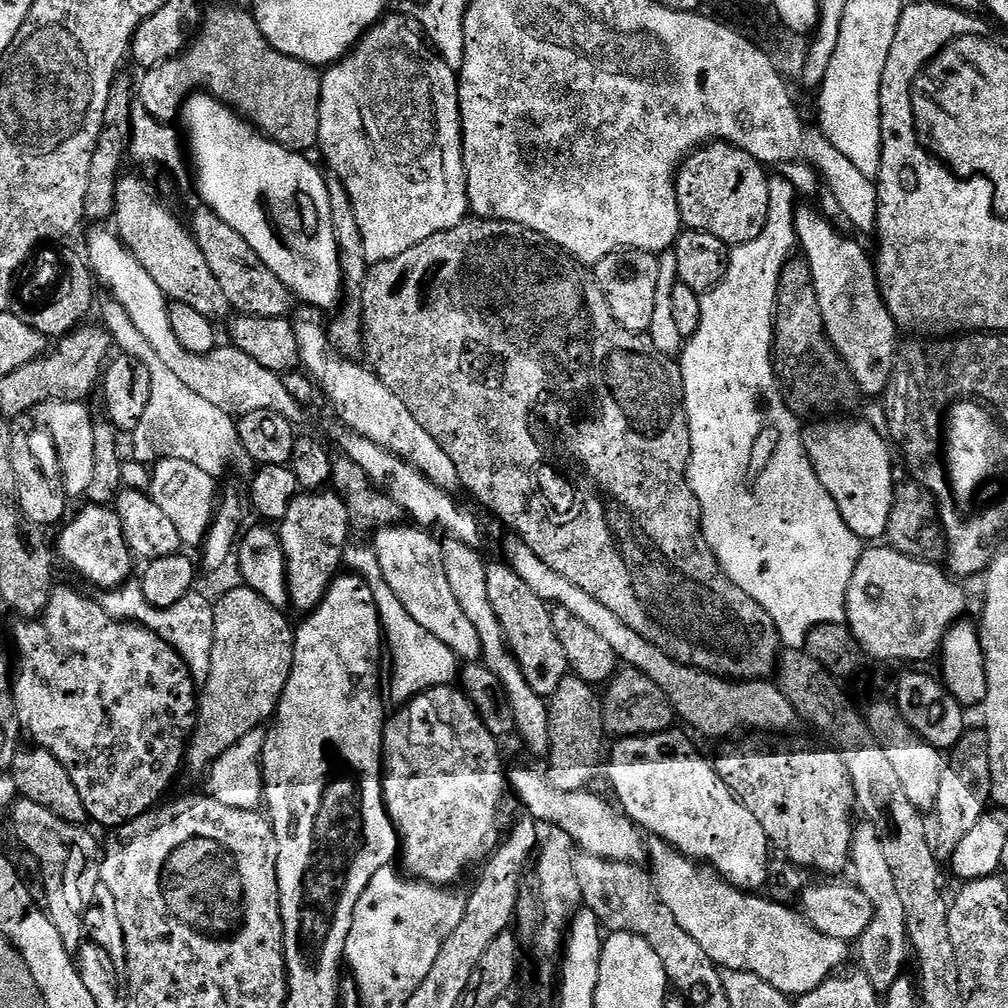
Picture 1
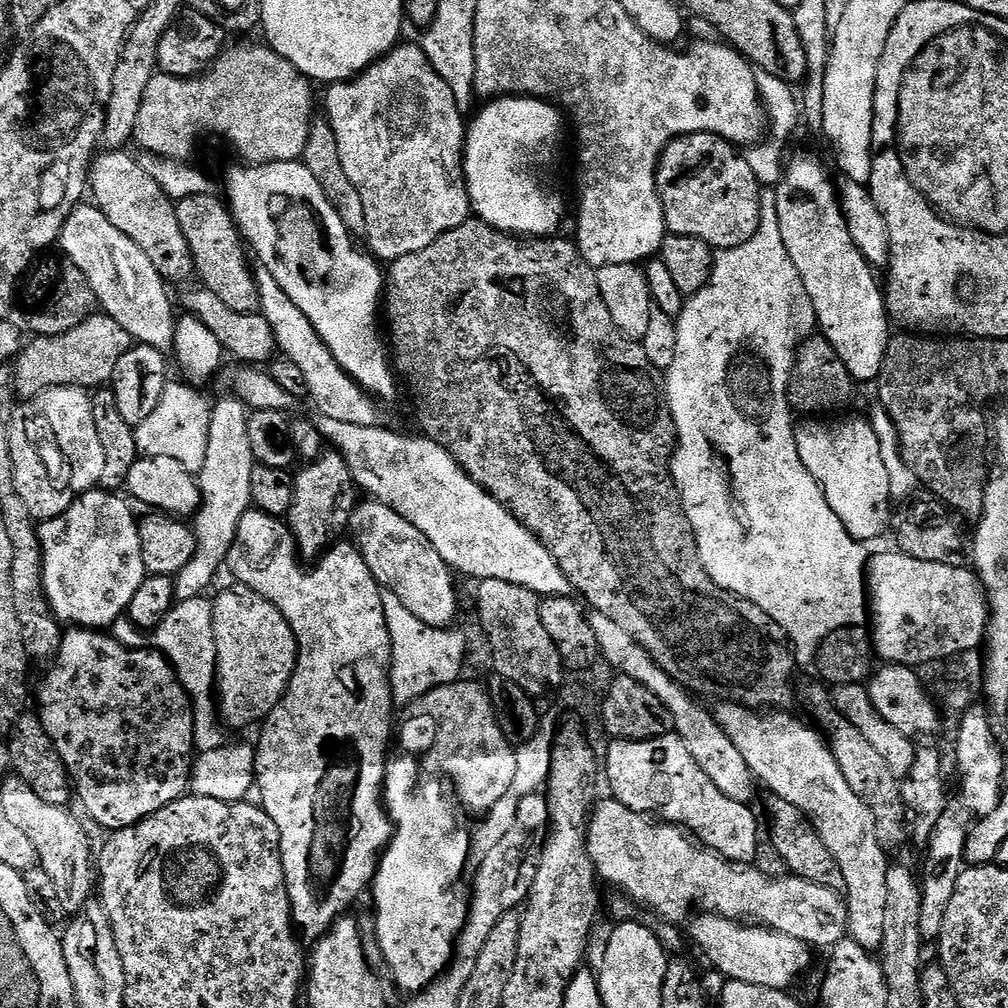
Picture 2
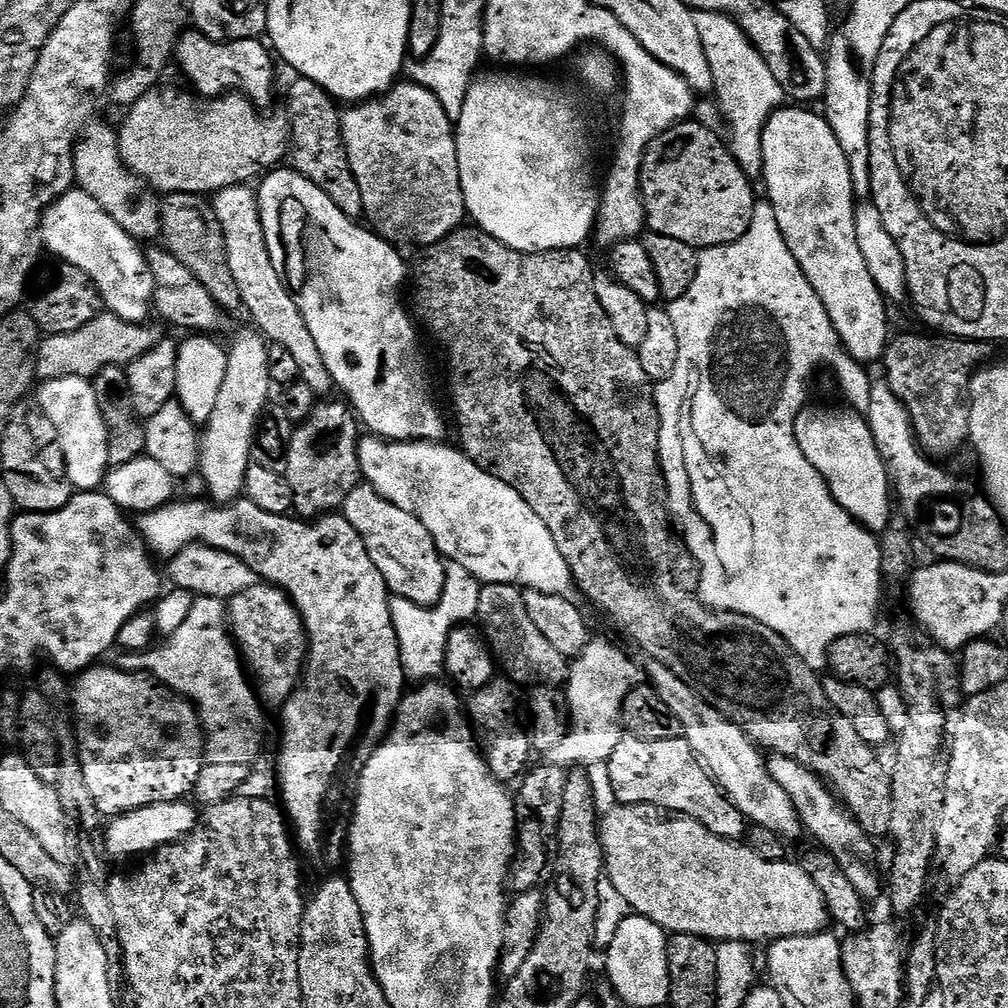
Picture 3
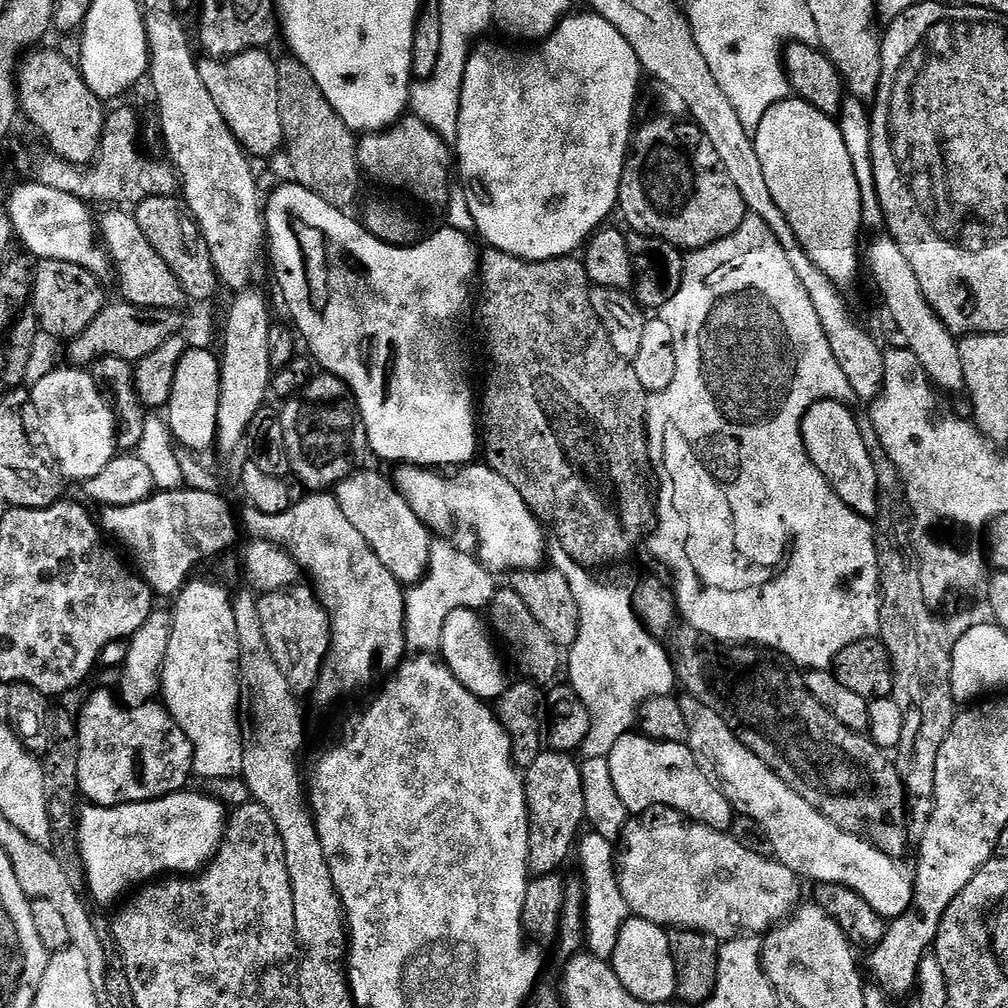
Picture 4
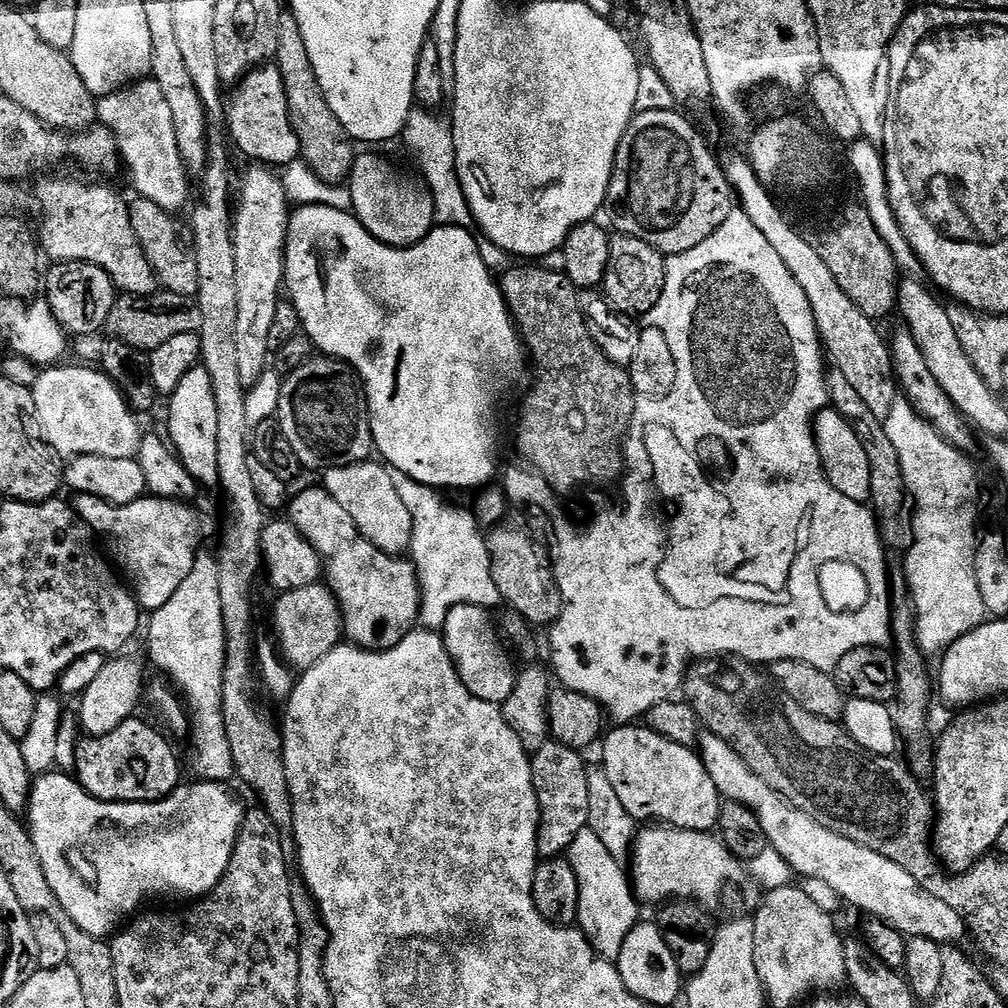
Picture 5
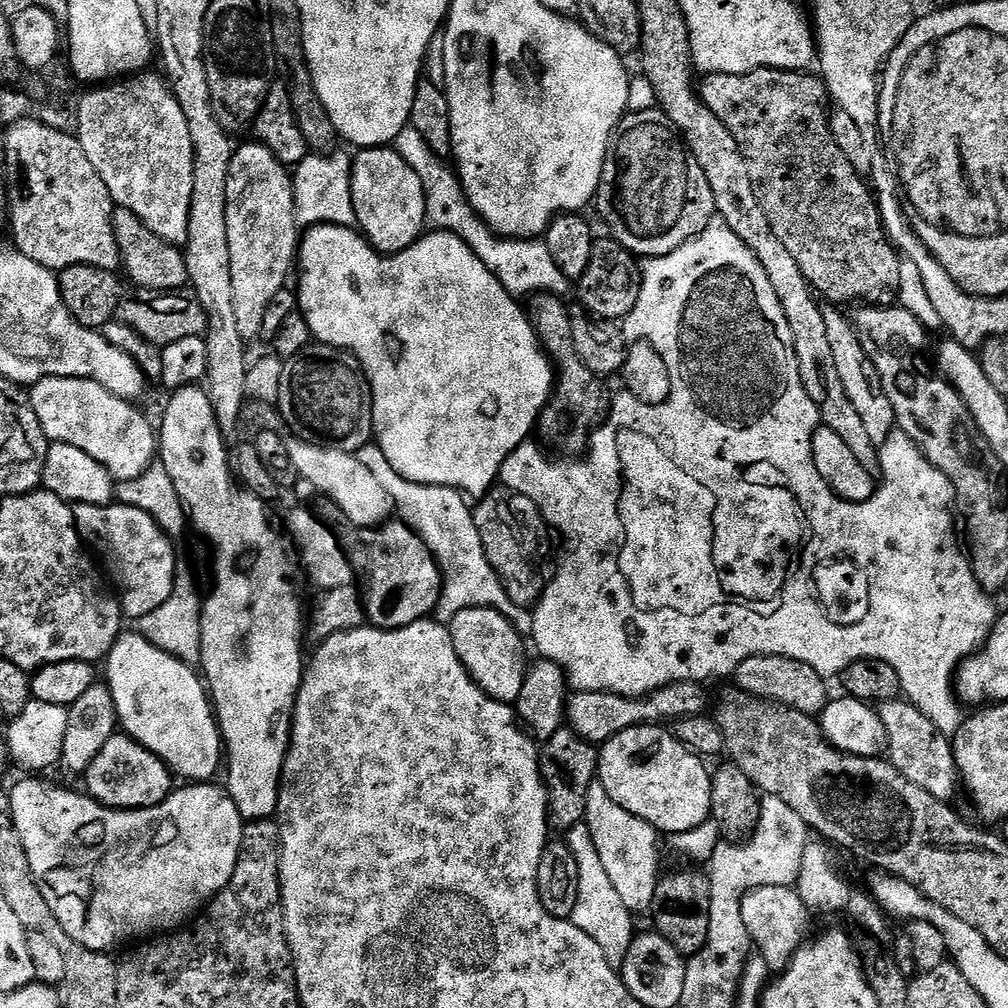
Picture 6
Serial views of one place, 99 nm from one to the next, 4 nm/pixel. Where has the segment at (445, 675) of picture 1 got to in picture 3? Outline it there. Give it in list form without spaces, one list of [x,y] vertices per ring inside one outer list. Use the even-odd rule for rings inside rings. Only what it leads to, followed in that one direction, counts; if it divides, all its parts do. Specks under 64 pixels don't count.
[[[449,563],[445,569],[443,592],[439,603],[425,606],[397,596],[389,601],[392,624],[398,637],[399,660],[407,679],[416,680],[414,682],[432,682],[443,675],[449,634],[475,617],[481,587],[480,582],[464,567]]]

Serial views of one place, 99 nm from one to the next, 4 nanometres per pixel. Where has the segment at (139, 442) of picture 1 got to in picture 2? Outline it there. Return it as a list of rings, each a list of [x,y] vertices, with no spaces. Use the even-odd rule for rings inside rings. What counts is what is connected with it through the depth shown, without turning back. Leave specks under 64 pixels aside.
[[[178,380],[169,381],[159,398],[158,407],[135,427],[135,442],[140,455],[150,457],[174,458],[193,475],[203,470],[208,450],[208,438],[211,420],[211,403],[189,383]]]

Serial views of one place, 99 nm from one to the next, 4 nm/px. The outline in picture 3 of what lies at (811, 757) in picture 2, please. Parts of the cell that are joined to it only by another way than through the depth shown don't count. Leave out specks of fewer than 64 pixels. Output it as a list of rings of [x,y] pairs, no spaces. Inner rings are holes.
[[[769,755],[766,760],[768,773],[786,790],[788,797],[794,802],[796,813],[800,815],[800,823],[803,831],[808,832],[817,840],[821,849],[827,850],[833,856],[849,864],[843,865],[844,873],[854,882],[854,890],[863,896],[865,901],[872,902],[876,895],[881,895],[882,880],[875,876],[864,864],[859,864],[856,860],[864,860],[872,852],[873,841],[862,830],[862,826],[856,820],[855,816],[836,799],[831,787],[825,784],[820,777],[813,774],[808,768],[803,768],[798,762],[794,762],[785,756]]]

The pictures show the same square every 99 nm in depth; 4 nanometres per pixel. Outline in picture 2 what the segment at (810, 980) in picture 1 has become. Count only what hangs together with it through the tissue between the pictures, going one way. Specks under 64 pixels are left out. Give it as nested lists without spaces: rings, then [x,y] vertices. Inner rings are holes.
[[[711,914],[697,915],[691,924],[691,943],[693,940],[704,951],[705,958],[728,980],[788,990],[812,964],[813,949],[798,938],[792,938],[790,934]]]

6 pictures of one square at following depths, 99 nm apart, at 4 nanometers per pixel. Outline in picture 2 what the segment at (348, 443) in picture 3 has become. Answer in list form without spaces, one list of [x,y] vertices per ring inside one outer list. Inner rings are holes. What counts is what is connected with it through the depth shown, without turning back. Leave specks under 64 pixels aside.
[[[324,450],[316,460],[305,463],[302,468],[294,476],[294,502],[286,523],[296,539],[297,553],[305,561],[315,562],[332,547],[339,532],[349,531],[352,510],[358,503],[358,489],[356,479],[350,474],[350,466],[335,450]]]

